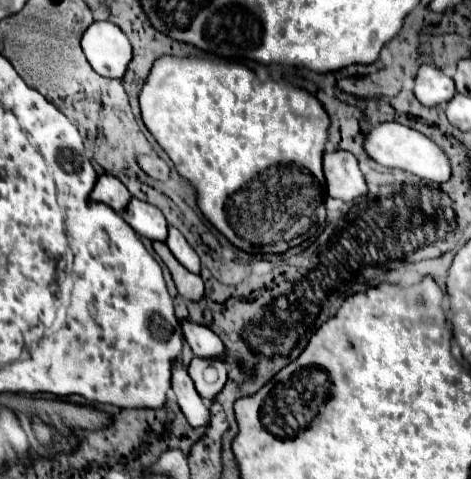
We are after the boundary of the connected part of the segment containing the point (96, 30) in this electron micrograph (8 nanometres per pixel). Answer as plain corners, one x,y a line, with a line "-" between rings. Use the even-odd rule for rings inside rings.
95,21
83,33
81,47
91,67
111,79
121,79
133,59
129,37
111,21

